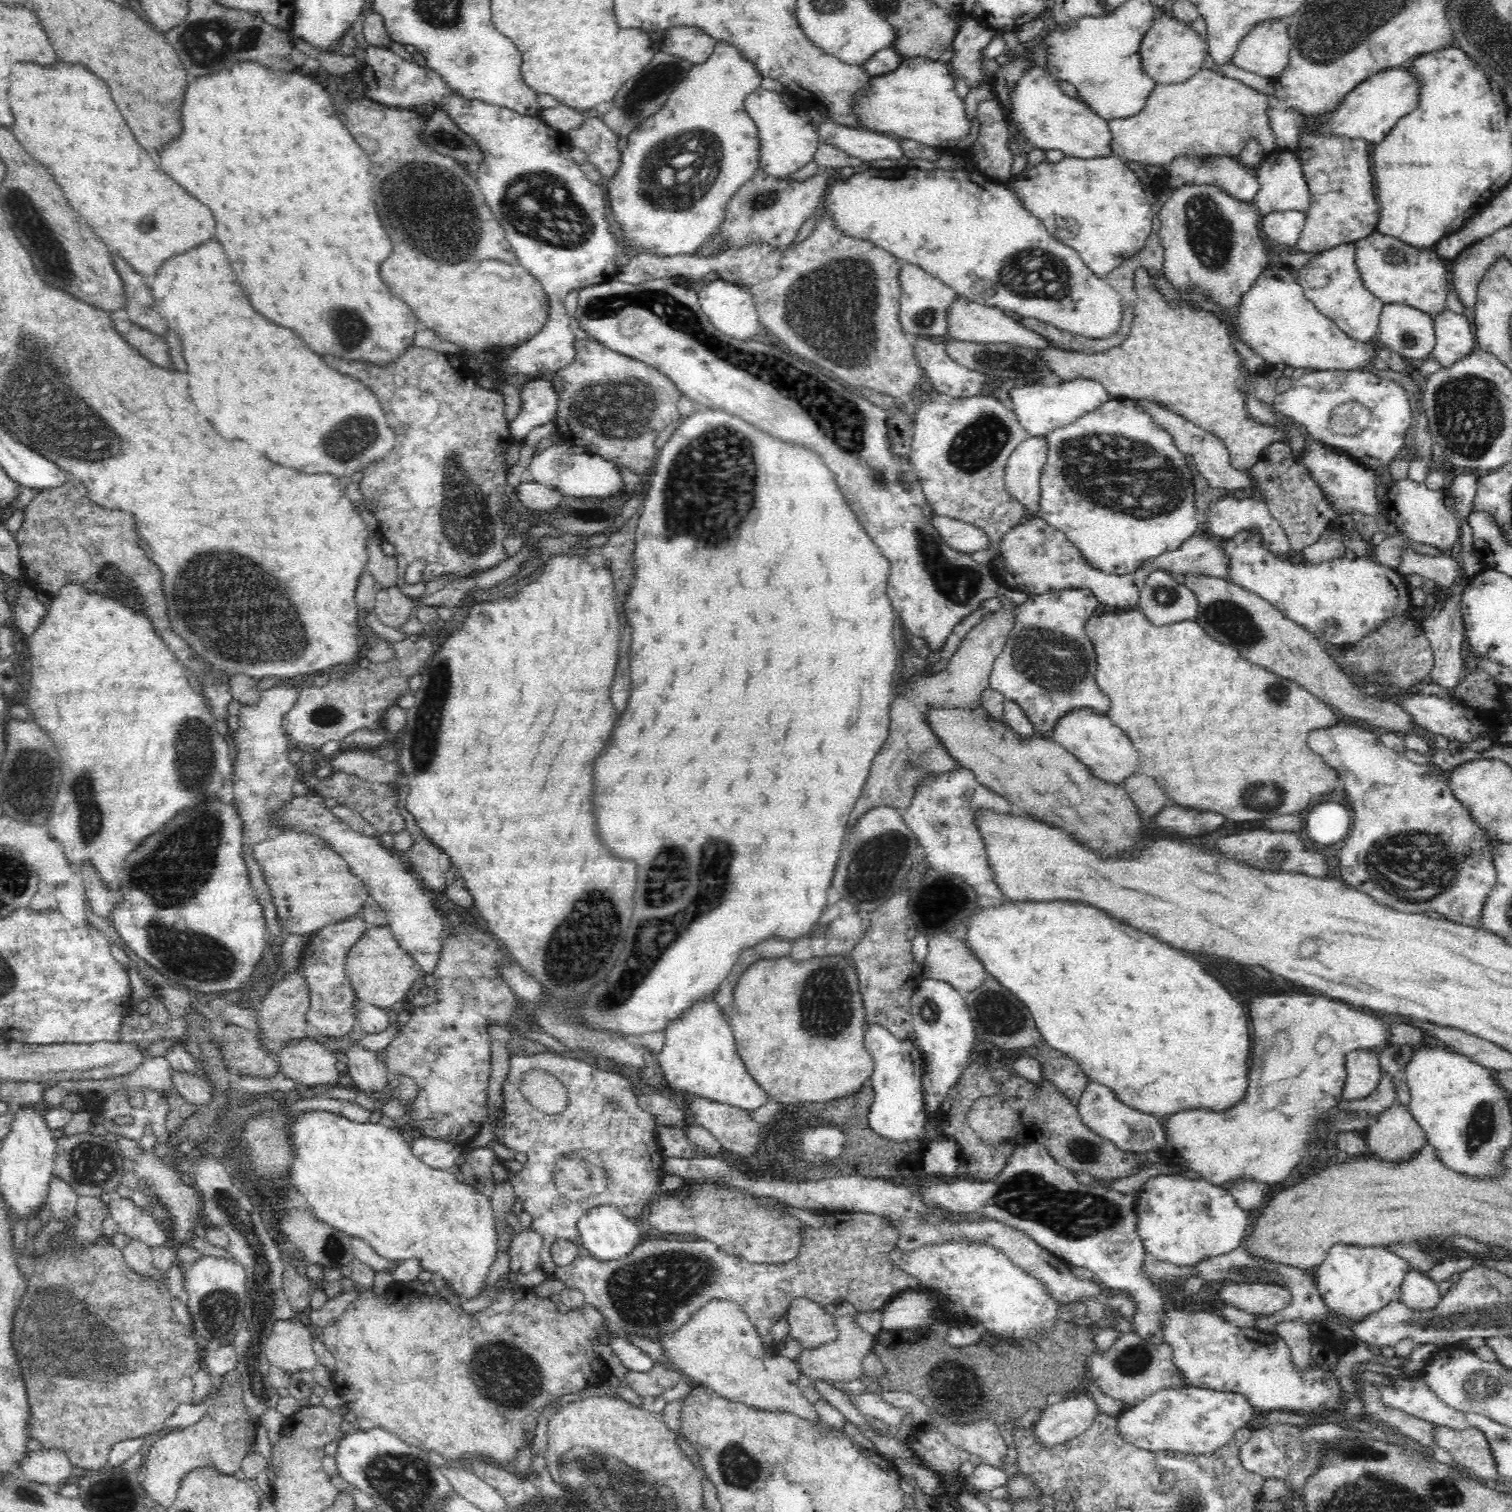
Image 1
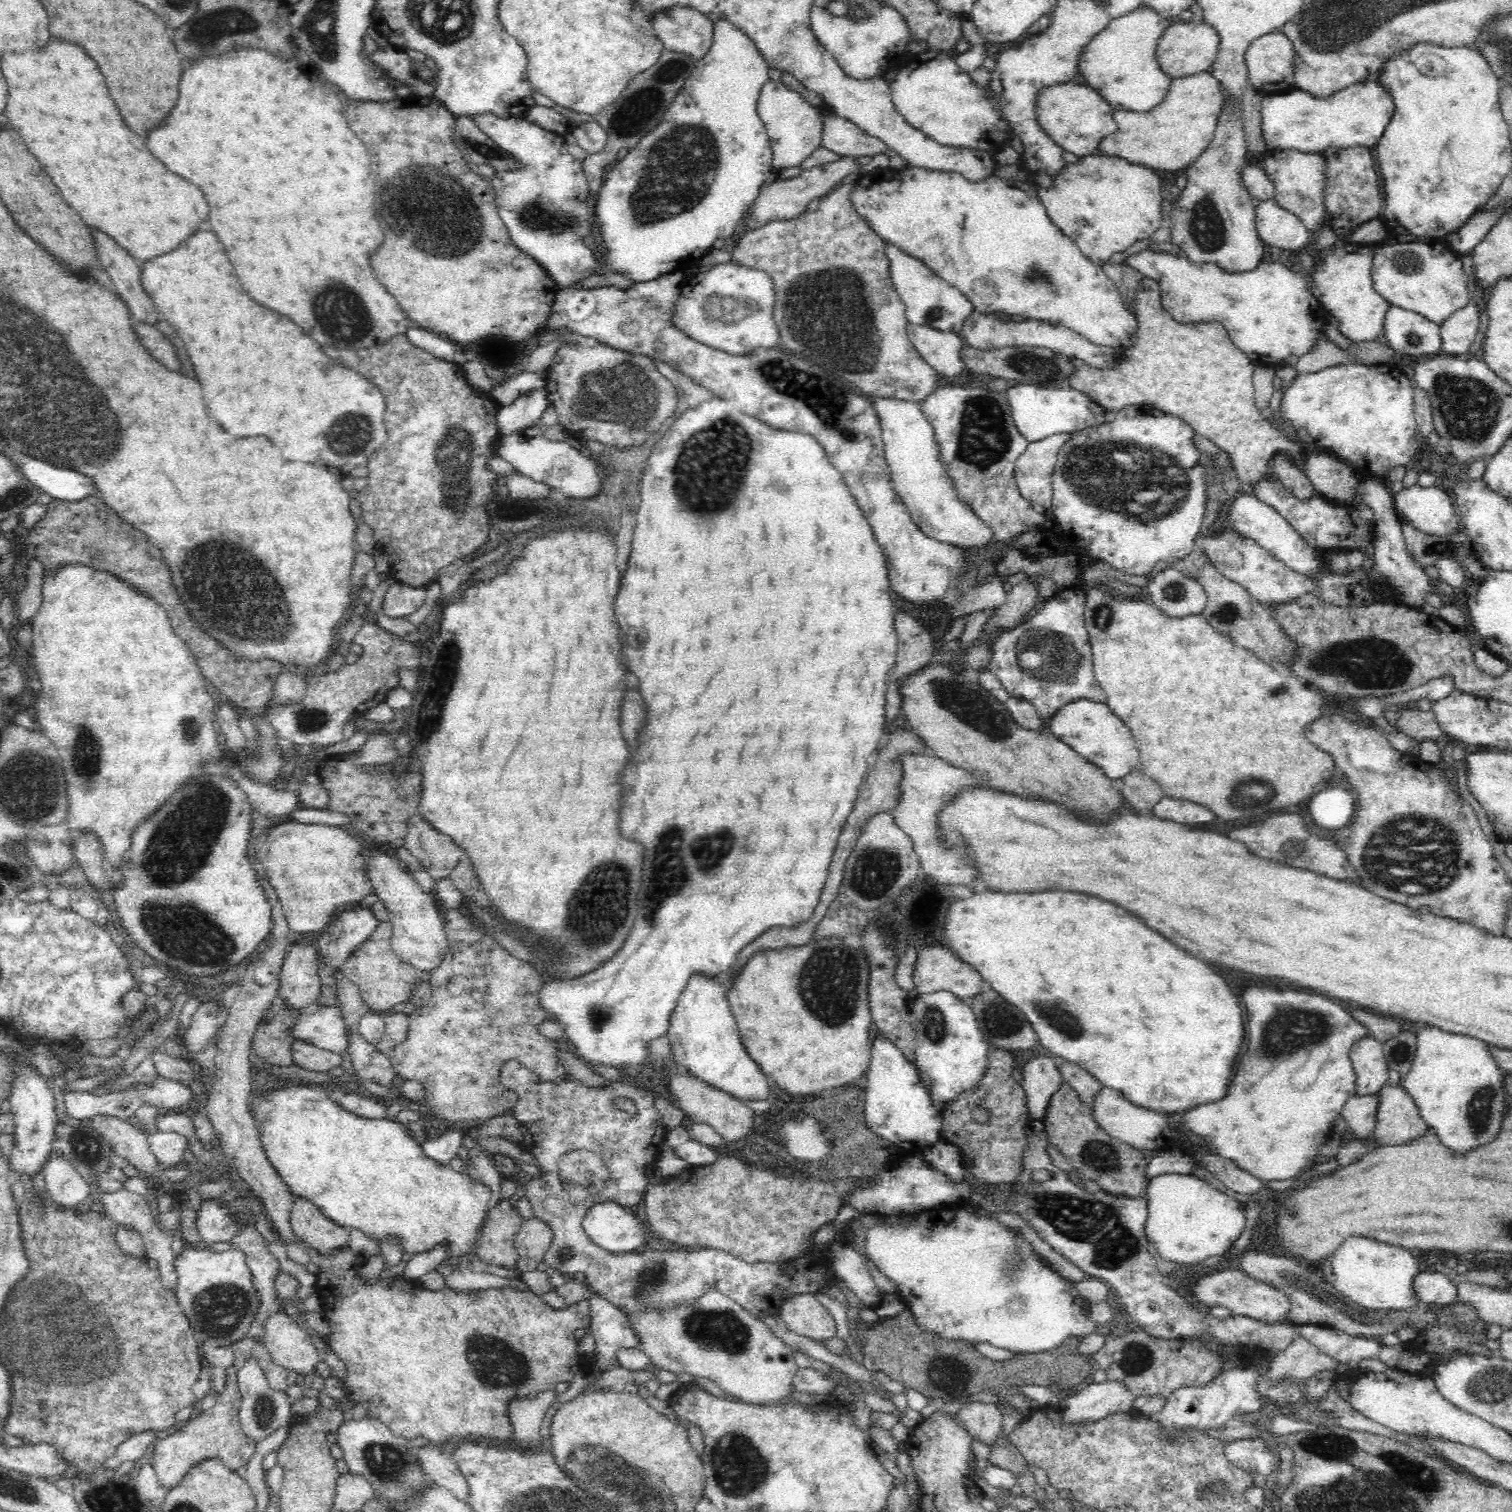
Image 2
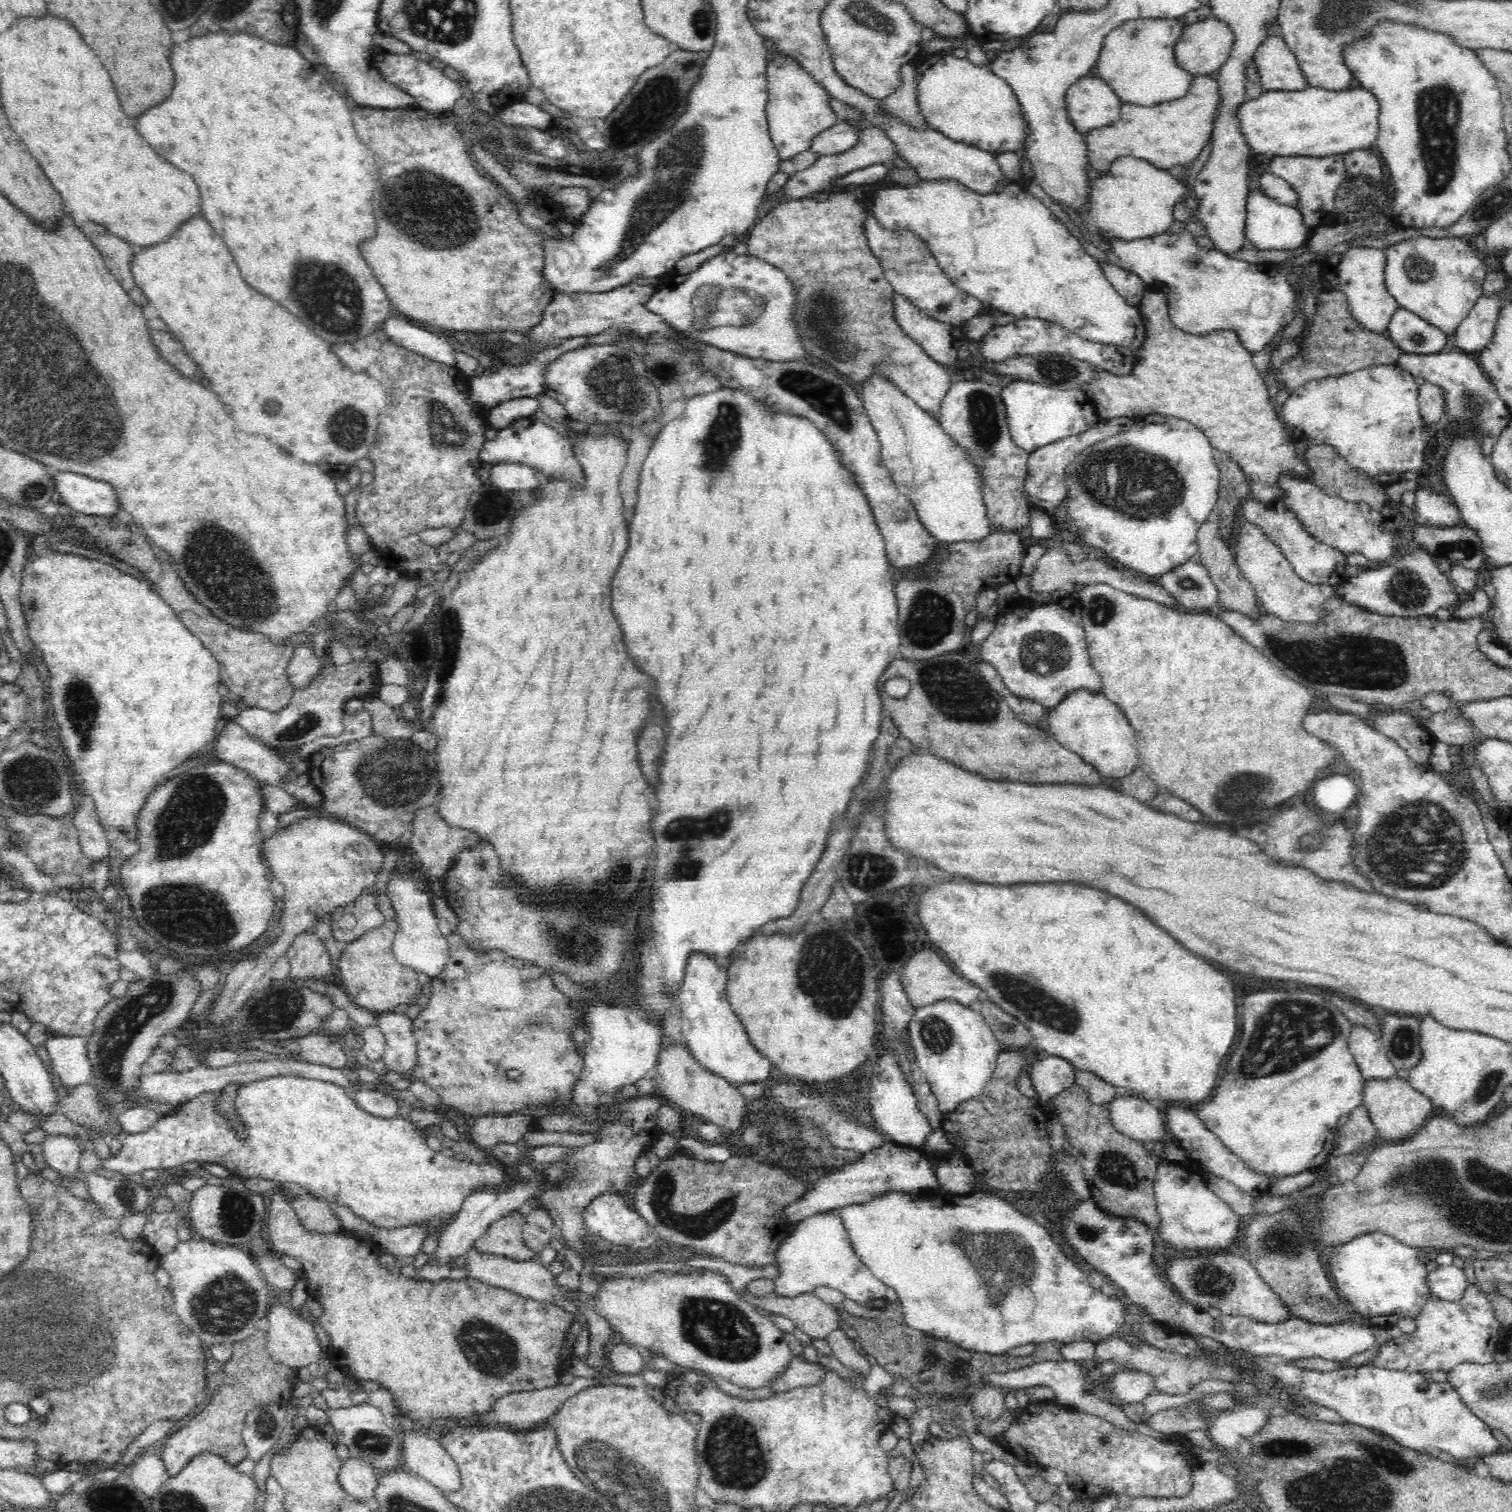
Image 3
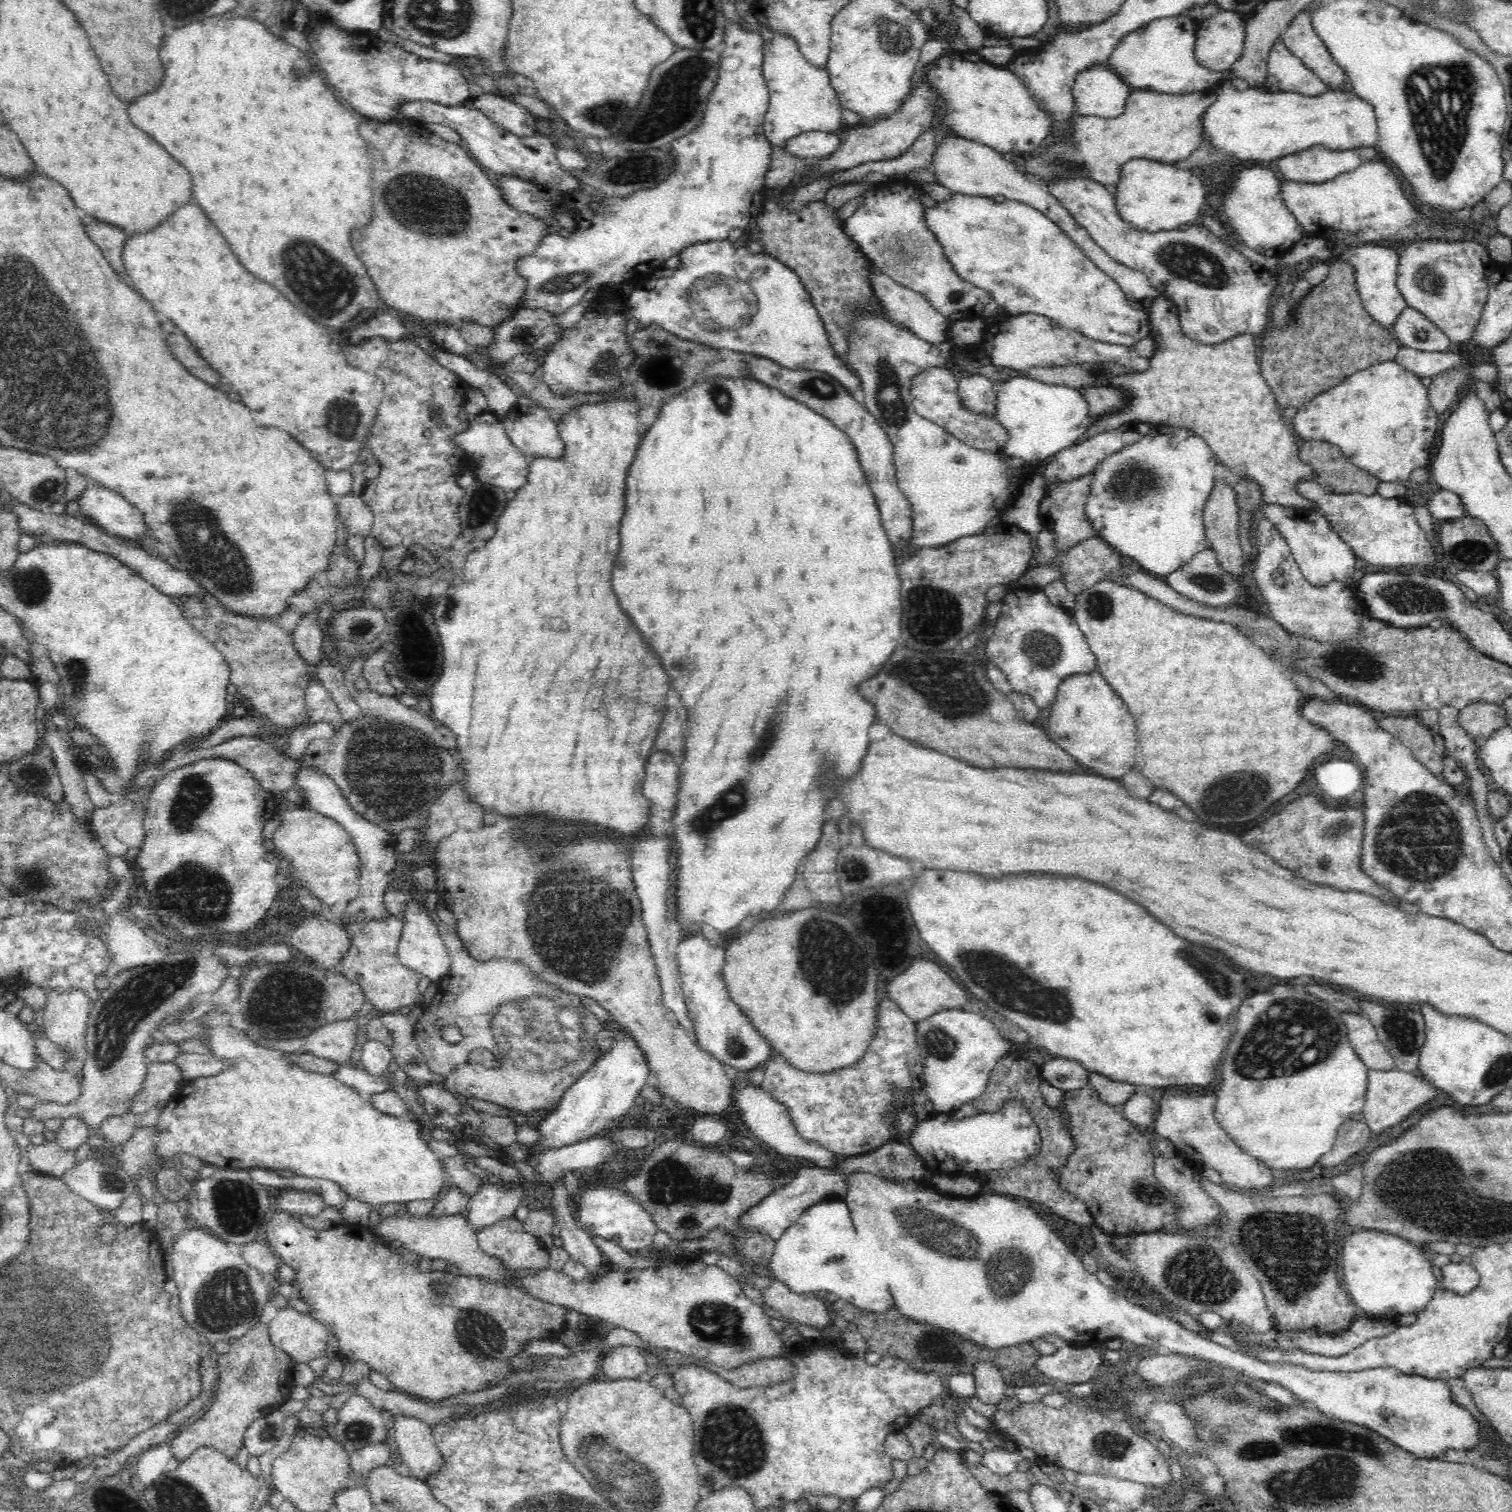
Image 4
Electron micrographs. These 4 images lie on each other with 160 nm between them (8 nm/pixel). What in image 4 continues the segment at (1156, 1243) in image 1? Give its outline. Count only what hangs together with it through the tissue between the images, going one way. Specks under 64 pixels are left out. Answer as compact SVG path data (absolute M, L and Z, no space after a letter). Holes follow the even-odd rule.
M1158 1156L1154 1161L1154 1174L1159 1185L1170 1190L1177 1199L1177 1222L1185 1229L1202 1228L1206 1224L1218 1223L1220 1221L1220 1208L1218 1203L1206 1195L1202 1189L1203 1176L1194 1172L1189 1163L1177 1157Z

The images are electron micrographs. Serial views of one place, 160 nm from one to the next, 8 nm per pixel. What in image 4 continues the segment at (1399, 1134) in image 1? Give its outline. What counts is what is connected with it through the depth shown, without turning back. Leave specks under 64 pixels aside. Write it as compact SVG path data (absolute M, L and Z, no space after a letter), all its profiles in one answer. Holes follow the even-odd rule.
M1396 1068L1387 1071L1370 1069L1366 1102L1360 1118L1365 1121L1373 1134L1380 1134L1386 1128L1406 1119L1416 1108L1426 1104L1437 1094L1438 1090L1434 1085L1428 1083L1424 1077L1415 1076L1411 1072L1404 1072Z

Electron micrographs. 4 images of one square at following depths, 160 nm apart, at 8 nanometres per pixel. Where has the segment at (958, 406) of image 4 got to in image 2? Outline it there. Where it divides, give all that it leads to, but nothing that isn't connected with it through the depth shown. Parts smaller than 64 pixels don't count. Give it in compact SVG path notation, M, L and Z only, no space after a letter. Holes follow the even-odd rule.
M851 172L840 184L820 198L816 211L809 209L794 220L774 220L744 234L732 260L748 268L766 271L775 285L774 321L780 331L781 349L794 350L826 370L834 370L856 384L862 394L919 403L939 386L939 374L917 353L911 343L905 304L892 283L886 241L870 229L850 202L859 172Z

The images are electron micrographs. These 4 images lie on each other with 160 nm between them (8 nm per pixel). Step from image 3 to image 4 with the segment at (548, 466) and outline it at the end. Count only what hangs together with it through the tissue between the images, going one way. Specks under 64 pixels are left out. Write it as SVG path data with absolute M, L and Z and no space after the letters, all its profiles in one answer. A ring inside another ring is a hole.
M516 403L502 418L510 441L529 459L560 459L564 442L557 424L544 407L525 407Z

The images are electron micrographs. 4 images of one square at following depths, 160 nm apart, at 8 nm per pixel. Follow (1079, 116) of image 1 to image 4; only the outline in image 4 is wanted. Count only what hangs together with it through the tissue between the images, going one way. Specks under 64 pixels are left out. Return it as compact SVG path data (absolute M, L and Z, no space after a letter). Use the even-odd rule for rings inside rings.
M1095 64L1082 70L1073 82L1077 113L1113 119L1125 111L1131 89L1106 64Z

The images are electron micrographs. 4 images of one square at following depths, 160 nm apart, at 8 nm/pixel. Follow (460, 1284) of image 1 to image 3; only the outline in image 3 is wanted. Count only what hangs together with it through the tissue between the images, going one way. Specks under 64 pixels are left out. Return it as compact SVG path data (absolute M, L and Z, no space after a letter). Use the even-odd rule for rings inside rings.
M278 1075L271 1076L264 1080L241 1084L237 1088L234 1108L236 1110L235 1113L237 1114L237 1118L239 1118L239 1122L241 1122L243 1126L246 1126L245 1137L243 1139L242 1137L238 1137L238 1131L236 1131L236 1129L230 1127L230 1121L226 1119L226 1116L222 1115L221 1112L217 1112L222 1094L224 1094L224 1091L222 1090L203 1092L192 1100L180 1103L176 1106L176 1110L174 1110L172 1114L168 1113L161 1116L148 1130L139 1132L138 1134L127 1134L123 1142L123 1147L117 1155L100 1160L102 1162L101 1166L103 1171L108 1173L116 1171L122 1173L123 1176L130 1178L132 1176L138 1177L143 1170L150 1170L150 1168L160 1172L180 1174L182 1168L187 1165L199 1165L204 1162L220 1164L220 1166L227 1168L231 1174L236 1175L241 1179L260 1177L266 1180L274 1180L278 1183L296 1182L296 1184L304 1187L308 1191L308 1194L311 1194L317 1199L326 1200L328 1203L339 1203L349 1207L354 1215L379 1228L396 1229L404 1226L423 1224L428 1231L425 1240L427 1240L439 1226L442 1226L445 1221L450 1220L453 1215L460 1212L464 1200L466 1200L470 1194L480 1191L488 1191L488 1188L502 1184L502 1182L504 1182L504 1176L506 1176L506 1174L504 1174L504 1168L491 1161L476 1164L468 1159L458 1160L455 1157L444 1156L440 1151L432 1150L426 1142L426 1136L423 1135L423 1131L421 1131L414 1123L398 1116L394 1118L377 1117L362 1110L362 1108L358 1107L356 1101L346 1093L344 1088L333 1082L316 1080L315 1078L304 1078L303 1076Z

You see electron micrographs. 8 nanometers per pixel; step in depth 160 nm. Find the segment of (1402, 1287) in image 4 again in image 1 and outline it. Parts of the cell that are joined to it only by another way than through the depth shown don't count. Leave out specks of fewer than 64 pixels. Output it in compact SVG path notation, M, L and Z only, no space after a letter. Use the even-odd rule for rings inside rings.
M1336 1244L1330 1248L1316 1270L1316 1287L1331 1312L1325 1322L1310 1325L1310 1332L1317 1341L1350 1345L1354 1336L1349 1325L1362 1322L1368 1314L1378 1312L1390 1302L1400 1301L1402 1282L1411 1269L1408 1261L1391 1252L1389 1248Z

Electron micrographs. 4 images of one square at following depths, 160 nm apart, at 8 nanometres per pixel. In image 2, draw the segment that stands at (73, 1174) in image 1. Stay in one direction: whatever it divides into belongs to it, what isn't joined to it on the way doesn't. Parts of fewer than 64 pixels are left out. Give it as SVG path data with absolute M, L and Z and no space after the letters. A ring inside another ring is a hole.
M58 1123L53 1148L64 1154L89 1184L102 1180L103 1175L107 1176L112 1164L110 1158L115 1155L111 1144L101 1134L82 1123L75 1126Z

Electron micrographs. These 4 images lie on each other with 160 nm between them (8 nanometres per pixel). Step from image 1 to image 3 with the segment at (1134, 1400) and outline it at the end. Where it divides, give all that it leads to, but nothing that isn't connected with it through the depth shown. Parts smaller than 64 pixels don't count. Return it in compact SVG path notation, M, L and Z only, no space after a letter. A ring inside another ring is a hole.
M1110 1336L1104 1340L1098 1341L1095 1348L1095 1362L1103 1362L1111 1360L1116 1363L1118 1370L1122 1369L1136 1369L1144 1373L1150 1373L1154 1377L1154 1392L1164 1394L1183 1395L1190 1392L1195 1384L1206 1379L1224 1380L1226 1382L1235 1382L1248 1378L1250 1382L1255 1382L1259 1385L1265 1382L1275 1384L1278 1386L1278 1378L1270 1376L1264 1370L1259 1368L1250 1368L1250 1374L1247 1371L1238 1370L1236 1366L1229 1364L1212 1364L1210 1360L1206 1360L1206 1352L1200 1352L1196 1355L1182 1356L1176 1352L1168 1352L1167 1350L1160 1350L1155 1346L1148 1345L1134 1345L1126 1343L1120 1337Z

